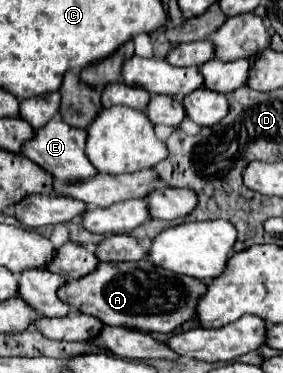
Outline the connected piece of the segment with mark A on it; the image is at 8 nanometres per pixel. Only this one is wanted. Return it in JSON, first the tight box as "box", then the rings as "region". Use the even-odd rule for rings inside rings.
{"box":[59,260,205,334],"region":[[[151,260],[101,262],[93,274],[77,280],[67,280],[67,284],[59,290],[59,298],[71,308],[99,318],[107,326],[169,334],[195,318],[199,298],[205,290],[205,282],[167,272],[165,268],[155,268]]]}

